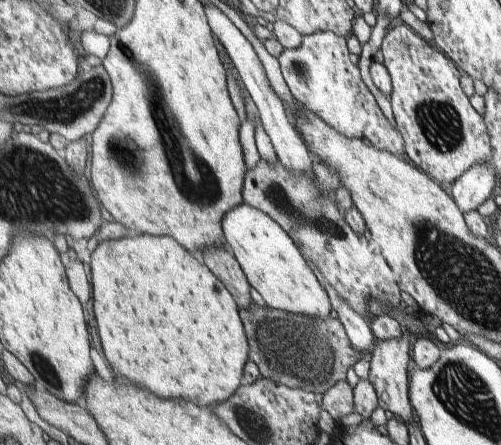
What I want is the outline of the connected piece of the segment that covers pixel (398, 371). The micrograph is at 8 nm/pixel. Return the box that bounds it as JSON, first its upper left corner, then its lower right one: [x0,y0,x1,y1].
[369,332,414,422]

